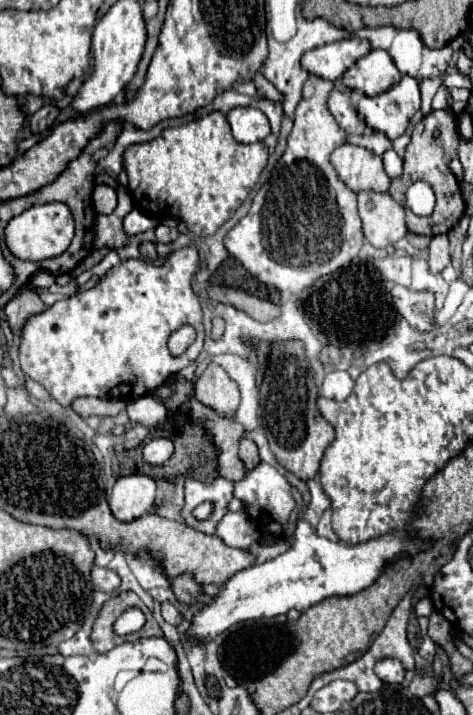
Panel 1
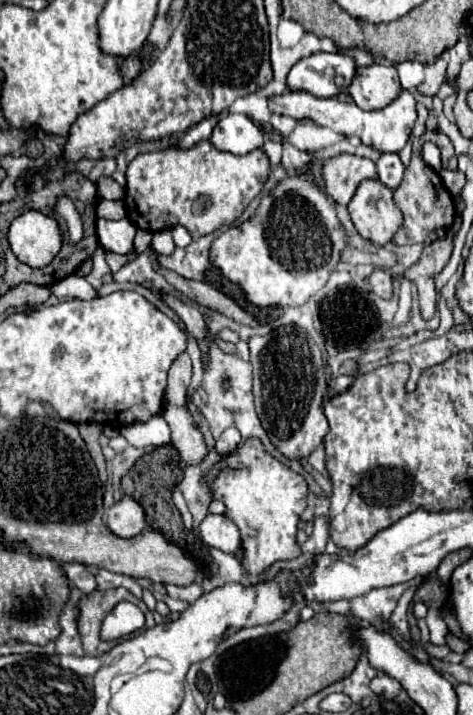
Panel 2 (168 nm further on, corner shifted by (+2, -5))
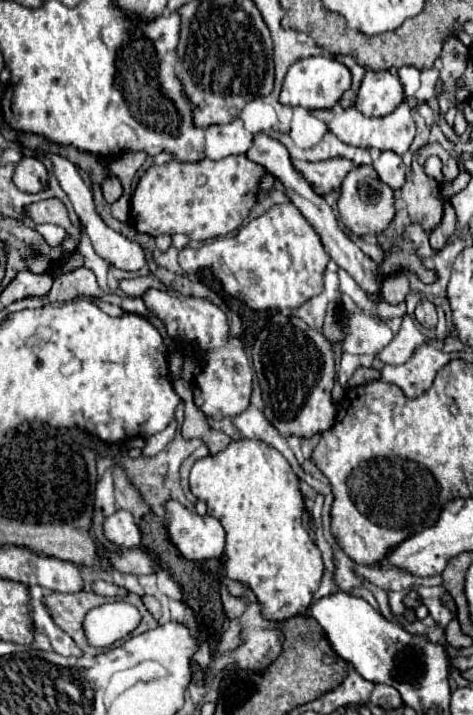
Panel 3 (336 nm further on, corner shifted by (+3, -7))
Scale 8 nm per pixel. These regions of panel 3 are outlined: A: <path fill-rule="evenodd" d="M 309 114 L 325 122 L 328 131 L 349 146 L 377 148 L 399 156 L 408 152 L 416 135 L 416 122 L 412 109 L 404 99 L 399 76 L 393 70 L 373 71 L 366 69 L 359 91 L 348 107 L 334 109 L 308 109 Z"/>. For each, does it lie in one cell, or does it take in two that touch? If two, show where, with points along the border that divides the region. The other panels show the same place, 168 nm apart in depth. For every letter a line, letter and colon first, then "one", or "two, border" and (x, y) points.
A: two, border (405, 100), (401, 101), (389, 113), (382, 116), (365, 115), (356, 109), (353, 104)

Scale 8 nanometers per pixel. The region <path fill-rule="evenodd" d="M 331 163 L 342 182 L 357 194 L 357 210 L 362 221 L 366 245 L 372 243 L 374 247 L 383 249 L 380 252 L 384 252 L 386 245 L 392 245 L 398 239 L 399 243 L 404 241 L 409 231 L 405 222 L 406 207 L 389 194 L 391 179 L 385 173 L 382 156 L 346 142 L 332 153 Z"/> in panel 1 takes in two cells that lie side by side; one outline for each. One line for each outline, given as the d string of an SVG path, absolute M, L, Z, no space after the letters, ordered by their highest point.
M346 142L332 153L331 163L338 177L354 193L389 193L391 179L385 173L382 156L373 151Z
M361 191L357 193L357 210L364 231L365 243L386 251L386 245L404 241L408 228L404 203L394 200L389 193Z

